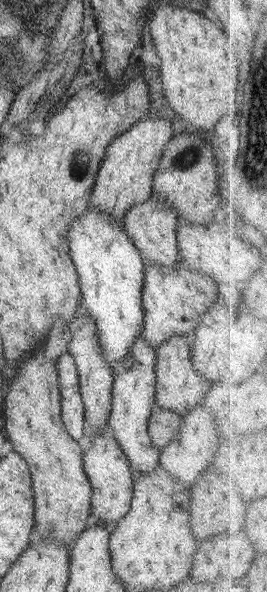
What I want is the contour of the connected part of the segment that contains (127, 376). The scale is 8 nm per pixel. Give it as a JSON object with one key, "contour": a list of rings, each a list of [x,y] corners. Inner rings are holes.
{"contour":[[[140,335],[136,336],[134,346],[130,348],[136,364],[127,370],[121,370],[116,374],[112,386],[111,410],[107,423],[112,428],[112,433],[118,444],[122,446],[126,458],[129,460],[134,477],[149,473],[159,465],[161,449],[152,442],[148,434],[148,422],[156,405],[156,372],[154,372],[154,363],[156,363],[156,348],[146,342],[146,338]]]}

